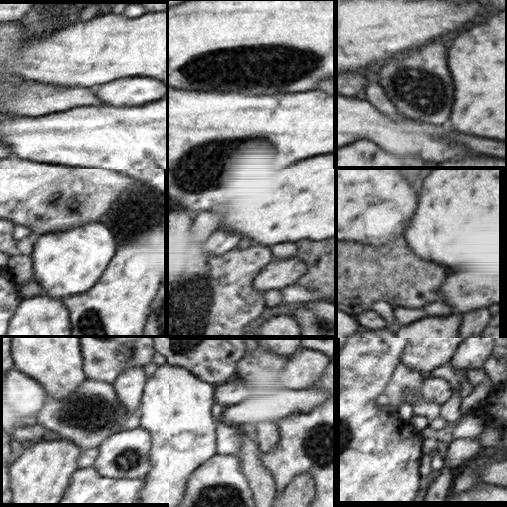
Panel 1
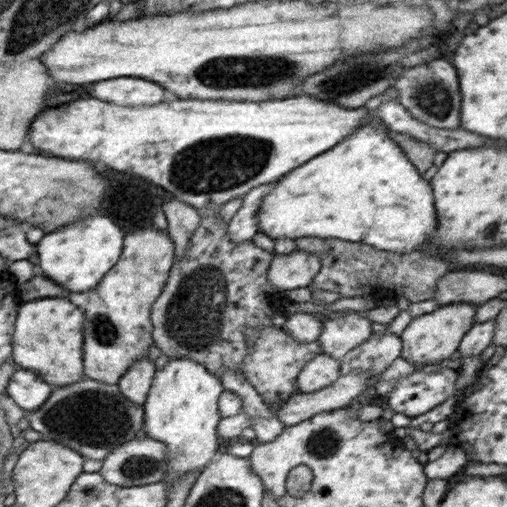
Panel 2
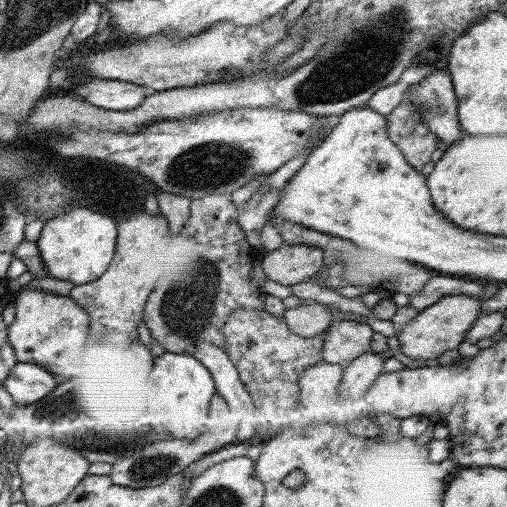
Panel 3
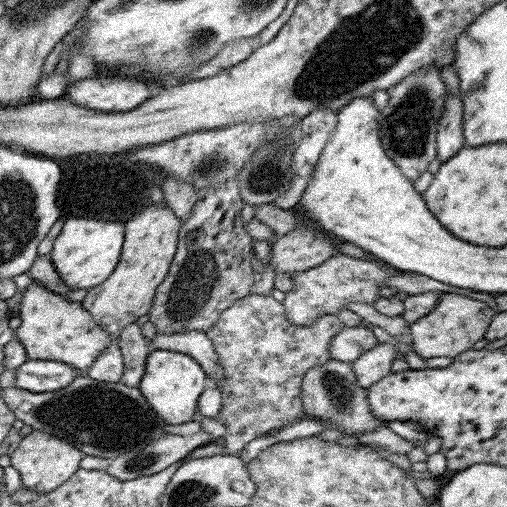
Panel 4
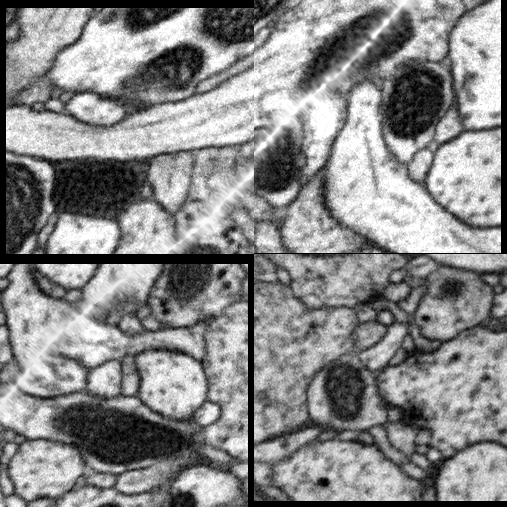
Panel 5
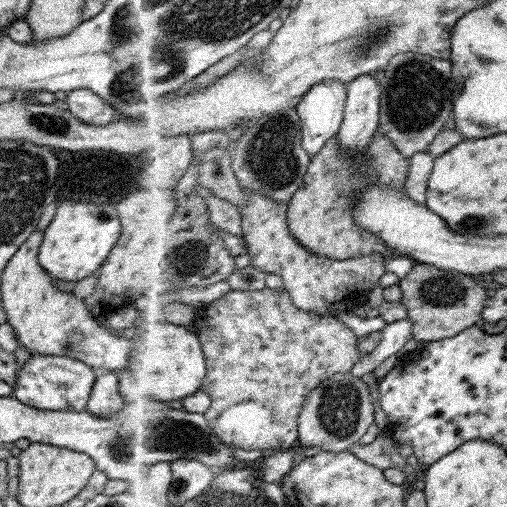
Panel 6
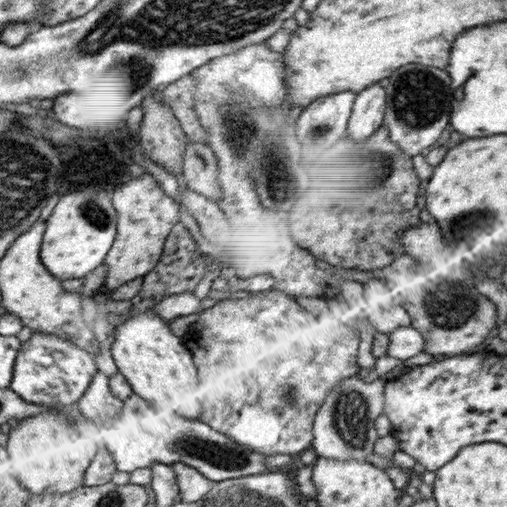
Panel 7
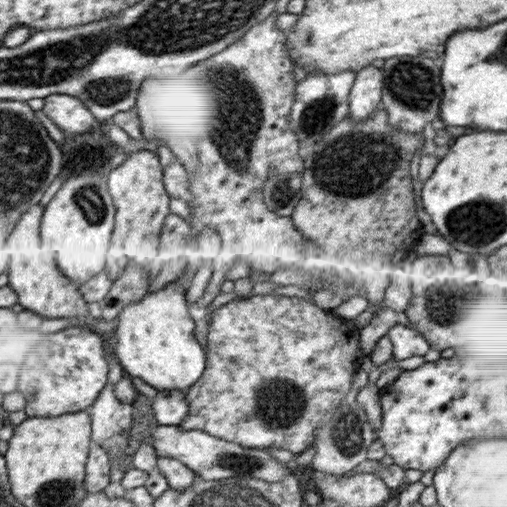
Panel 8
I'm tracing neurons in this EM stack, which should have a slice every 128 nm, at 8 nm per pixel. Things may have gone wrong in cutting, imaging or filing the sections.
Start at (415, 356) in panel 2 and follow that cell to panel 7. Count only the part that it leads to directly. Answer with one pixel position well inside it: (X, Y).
(444, 308)

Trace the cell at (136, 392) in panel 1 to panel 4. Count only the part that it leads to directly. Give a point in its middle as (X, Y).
(137, 350)

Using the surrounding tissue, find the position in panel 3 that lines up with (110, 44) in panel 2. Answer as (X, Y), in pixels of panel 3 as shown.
(106, 45)

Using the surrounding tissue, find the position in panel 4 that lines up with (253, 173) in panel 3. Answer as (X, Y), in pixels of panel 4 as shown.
(260, 171)

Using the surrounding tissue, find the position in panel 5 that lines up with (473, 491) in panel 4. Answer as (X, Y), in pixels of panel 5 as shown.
(470, 476)

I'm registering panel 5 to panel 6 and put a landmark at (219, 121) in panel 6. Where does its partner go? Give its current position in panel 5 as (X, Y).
(221, 134)

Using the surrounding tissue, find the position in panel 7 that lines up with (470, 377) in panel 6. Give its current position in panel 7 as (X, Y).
(479, 392)

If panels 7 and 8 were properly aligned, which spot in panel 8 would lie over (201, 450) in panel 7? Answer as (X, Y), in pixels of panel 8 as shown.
(196, 449)

